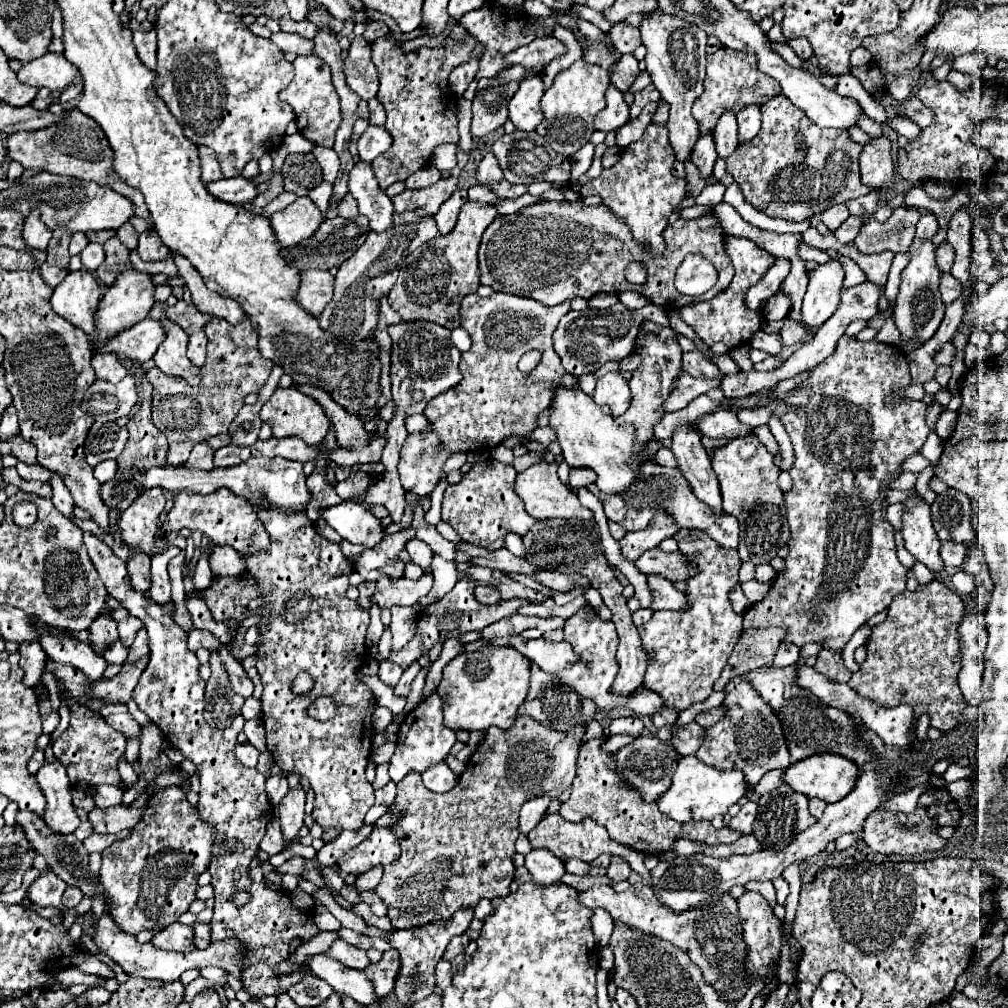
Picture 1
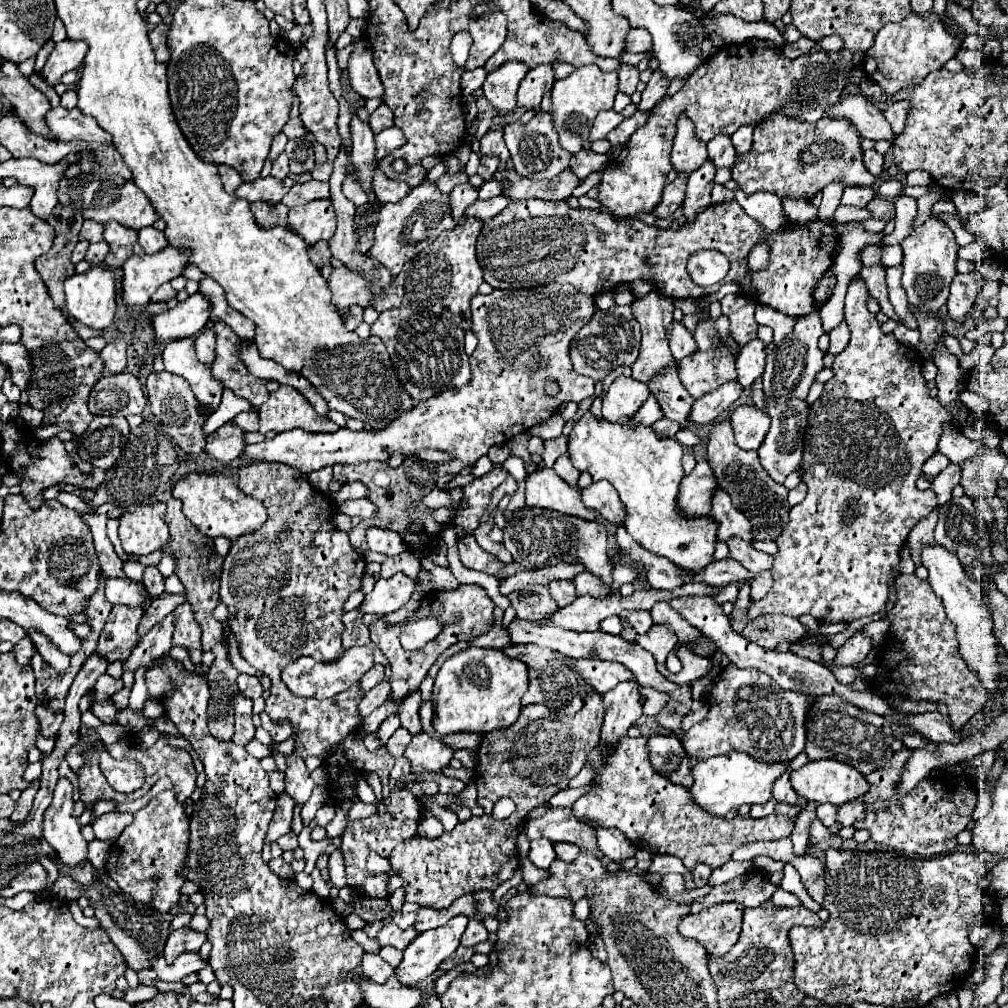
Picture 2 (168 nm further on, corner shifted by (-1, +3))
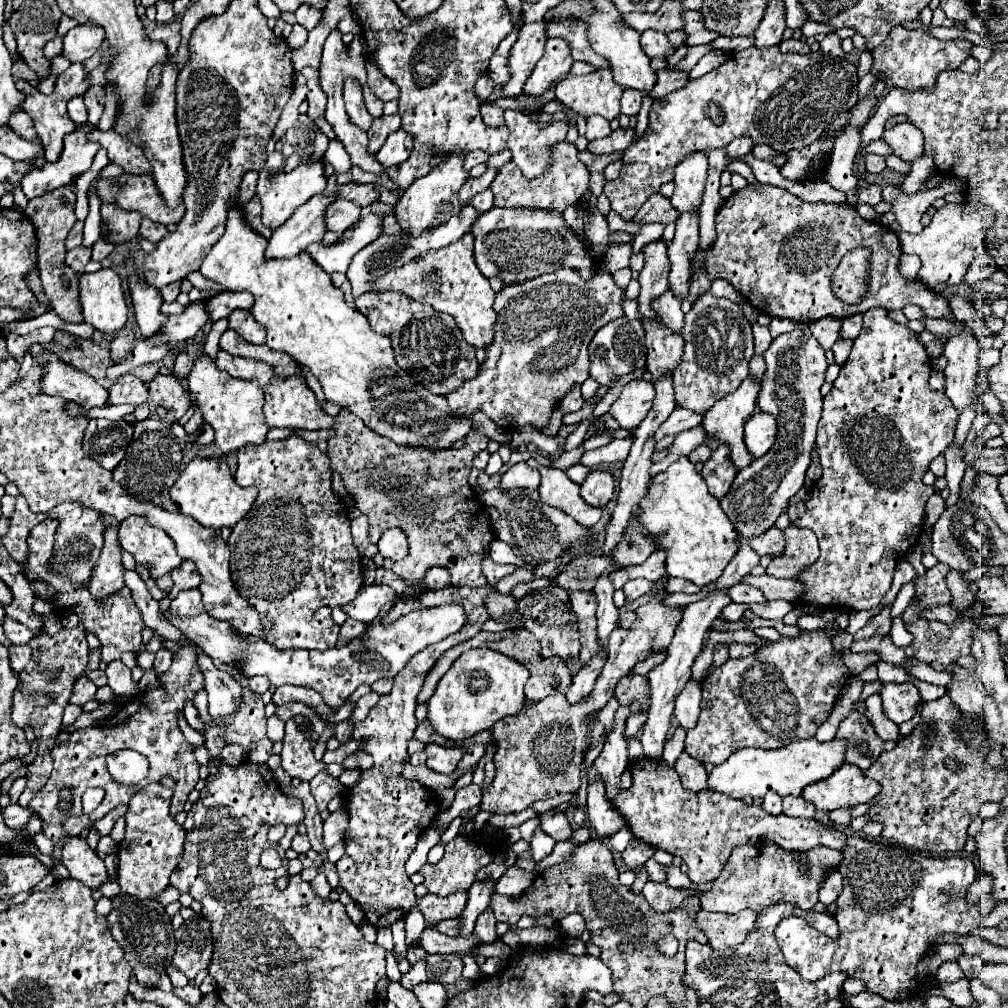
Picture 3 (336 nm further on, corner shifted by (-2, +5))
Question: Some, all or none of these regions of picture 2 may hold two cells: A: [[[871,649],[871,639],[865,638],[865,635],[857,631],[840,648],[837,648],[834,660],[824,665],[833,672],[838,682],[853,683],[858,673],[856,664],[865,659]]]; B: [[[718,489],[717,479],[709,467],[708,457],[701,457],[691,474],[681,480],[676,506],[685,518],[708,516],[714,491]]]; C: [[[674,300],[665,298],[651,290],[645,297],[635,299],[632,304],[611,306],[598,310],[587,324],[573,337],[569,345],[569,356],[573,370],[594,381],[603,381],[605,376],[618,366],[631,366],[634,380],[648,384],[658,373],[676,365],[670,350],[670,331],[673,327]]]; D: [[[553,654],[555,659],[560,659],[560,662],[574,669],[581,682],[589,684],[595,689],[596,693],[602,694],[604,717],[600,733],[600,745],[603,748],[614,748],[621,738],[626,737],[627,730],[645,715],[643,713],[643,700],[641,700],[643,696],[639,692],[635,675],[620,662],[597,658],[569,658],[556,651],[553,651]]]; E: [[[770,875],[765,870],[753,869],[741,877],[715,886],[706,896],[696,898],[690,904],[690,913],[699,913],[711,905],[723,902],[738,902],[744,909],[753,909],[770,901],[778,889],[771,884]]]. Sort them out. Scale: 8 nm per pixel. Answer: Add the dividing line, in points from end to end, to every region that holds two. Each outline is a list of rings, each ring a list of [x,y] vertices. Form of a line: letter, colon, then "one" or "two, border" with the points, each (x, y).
A: two, border (829, 664), (836, 666), (849, 664), (855, 666)
B: one
C: two, border (632, 304), (632, 314), (636, 319), (641, 337), (639, 351), (631, 366)
D: two, border (635, 681), (619, 681), (602, 695)
E: one

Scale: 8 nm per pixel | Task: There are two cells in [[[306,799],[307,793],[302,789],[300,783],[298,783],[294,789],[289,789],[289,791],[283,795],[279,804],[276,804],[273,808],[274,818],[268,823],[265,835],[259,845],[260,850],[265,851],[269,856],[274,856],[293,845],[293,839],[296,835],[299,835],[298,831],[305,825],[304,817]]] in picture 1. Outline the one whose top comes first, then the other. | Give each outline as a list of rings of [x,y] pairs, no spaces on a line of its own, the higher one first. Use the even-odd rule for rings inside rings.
[[[298,783],[294,789],[289,789],[283,795],[279,804],[273,808],[273,814],[282,828],[283,837],[286,840],[285,848],[293,845],[293,839],[298,836],[300,829],[304,824],[305,803],[307,793]]]
[[[274,817],[268,823],[265,835],[259,845],[259,849],[268,853],[269,856],[274,856],[286,849],[285,844],[286,840],[283,837],[279,820]]]

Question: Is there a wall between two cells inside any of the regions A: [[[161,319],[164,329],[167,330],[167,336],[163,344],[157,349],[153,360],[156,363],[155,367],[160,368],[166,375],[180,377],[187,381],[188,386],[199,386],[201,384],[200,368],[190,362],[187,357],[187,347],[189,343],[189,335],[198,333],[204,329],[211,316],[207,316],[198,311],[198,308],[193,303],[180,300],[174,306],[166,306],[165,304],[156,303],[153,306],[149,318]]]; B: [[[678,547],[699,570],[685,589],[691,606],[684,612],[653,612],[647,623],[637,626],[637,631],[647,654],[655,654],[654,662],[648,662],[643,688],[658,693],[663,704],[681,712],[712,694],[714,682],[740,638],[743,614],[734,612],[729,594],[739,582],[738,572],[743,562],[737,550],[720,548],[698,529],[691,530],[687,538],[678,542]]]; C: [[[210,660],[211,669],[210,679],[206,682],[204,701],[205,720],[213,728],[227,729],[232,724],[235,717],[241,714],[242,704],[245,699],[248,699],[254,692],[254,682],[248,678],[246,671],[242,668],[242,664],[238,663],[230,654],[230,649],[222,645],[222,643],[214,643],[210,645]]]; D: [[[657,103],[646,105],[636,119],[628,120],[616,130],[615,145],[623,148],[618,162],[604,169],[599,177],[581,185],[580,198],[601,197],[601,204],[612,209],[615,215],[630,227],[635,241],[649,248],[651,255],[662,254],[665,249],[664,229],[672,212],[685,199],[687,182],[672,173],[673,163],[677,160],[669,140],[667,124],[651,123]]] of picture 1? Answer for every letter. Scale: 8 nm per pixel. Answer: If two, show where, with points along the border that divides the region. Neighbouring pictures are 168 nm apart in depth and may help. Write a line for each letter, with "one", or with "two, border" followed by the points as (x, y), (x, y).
A: two, border (161, 319), (164, 315), (177, 324), (188, 336)
B: one
C: two, border (210, 649), (213, 648), (217, 652), (228, 675), (231, 688), (244, 700)
D: two, border (650, 121), (643, 132), (633, 142), (623, 148)

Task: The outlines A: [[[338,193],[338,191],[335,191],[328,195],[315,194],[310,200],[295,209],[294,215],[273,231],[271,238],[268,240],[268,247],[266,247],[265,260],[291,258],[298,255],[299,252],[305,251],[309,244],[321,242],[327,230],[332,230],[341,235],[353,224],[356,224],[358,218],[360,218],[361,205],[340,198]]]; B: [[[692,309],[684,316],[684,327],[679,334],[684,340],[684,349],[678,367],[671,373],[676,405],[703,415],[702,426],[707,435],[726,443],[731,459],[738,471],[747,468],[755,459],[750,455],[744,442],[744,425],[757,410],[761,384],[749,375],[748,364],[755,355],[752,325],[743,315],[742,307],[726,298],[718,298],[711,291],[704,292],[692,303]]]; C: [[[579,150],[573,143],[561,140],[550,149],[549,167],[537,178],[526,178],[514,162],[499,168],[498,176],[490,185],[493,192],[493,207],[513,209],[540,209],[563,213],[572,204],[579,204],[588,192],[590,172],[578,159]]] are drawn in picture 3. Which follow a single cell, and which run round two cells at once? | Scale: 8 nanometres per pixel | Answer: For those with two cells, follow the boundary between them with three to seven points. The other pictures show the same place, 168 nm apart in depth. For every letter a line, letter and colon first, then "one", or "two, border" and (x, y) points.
A: two, border (339, 197), (326, 209), (324, 222), (327, 229)
B: two, border (748, 374), (735, 389), (719, 399), (703, 415)
C: one

